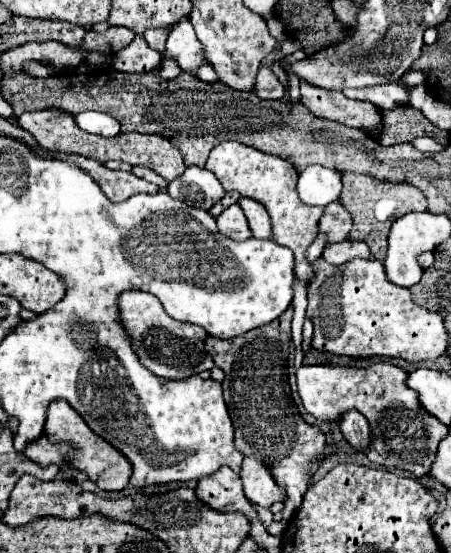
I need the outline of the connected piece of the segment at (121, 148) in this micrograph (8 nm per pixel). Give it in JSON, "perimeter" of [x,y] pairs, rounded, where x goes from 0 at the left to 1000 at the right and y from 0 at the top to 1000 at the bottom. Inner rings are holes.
{"perimeter":[[[102,197],[102,201],[67,201],[67,204],[49,204],[40,212],[40,226],[49,233],[58,233],[62,241],[75,244],[75,251],[84,255],[89,266],[98,266],[102,273],[129,273],[129,277],[169,277],[169,280],[186,280],[195,288],[213,288],[222,295],[235,295],[244,288],[266,288],[279,291],[288,298],[315,298],[328,302],[337,309],[346,309],[355,320],[364,320],[373,331],[386,327],[390,320],[399,320],[399,313],[408,313],[412,298],[404,291],[399,273],[364,248],[350,244],[315,244],[315,241],[266,241],[257,248],[226,248],[226,244],[204,244],[182,237],[169,222],[164,212],[155,204],[142,204],[133,197]]]}

